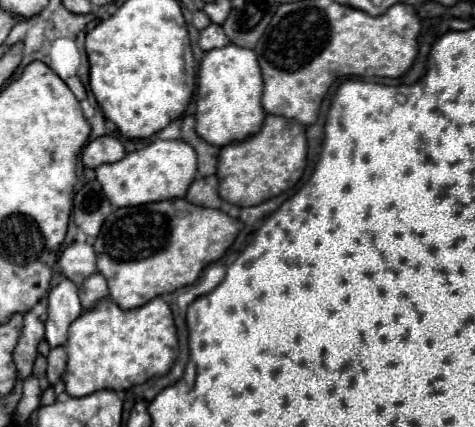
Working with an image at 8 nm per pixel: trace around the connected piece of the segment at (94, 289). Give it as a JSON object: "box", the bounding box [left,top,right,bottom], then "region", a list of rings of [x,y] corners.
{"box":[80,274,108,310],"region":[[[94,274],[86,278],[86,282],[80,286],[80,302],[84,310],[90,310],[94,304],[98,304],[106,296],[108,296],[108,286],[102,274]]]}

